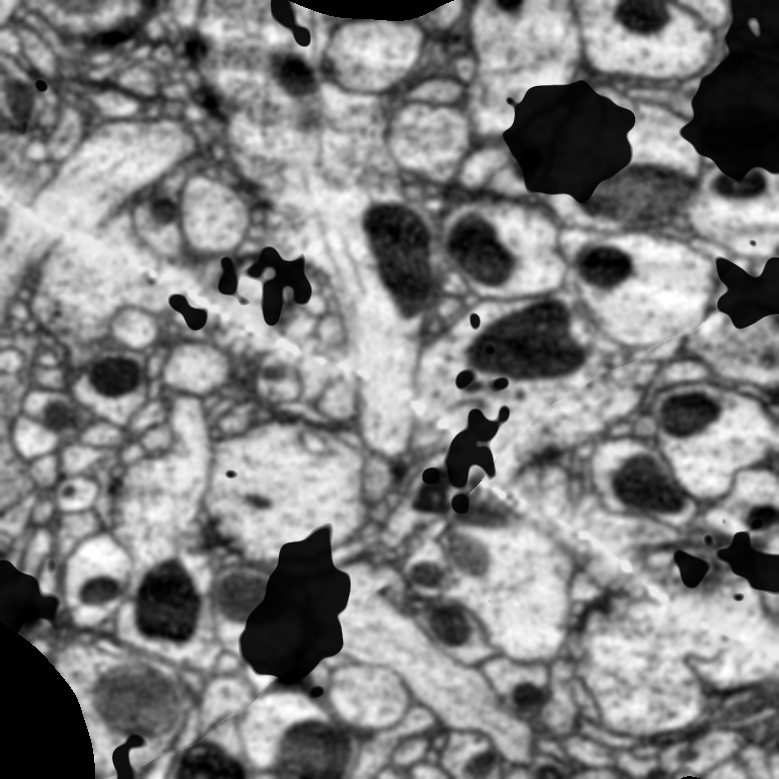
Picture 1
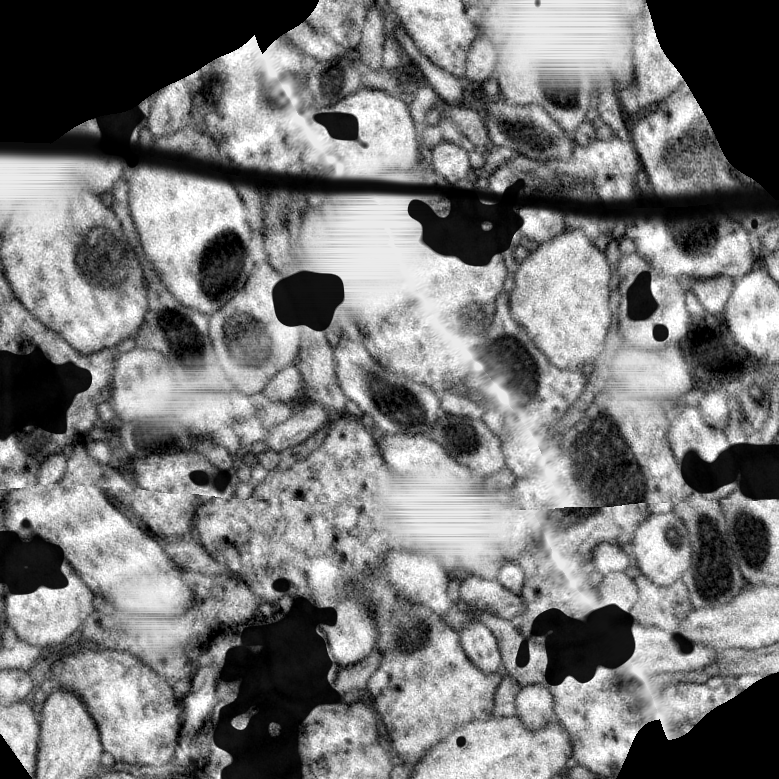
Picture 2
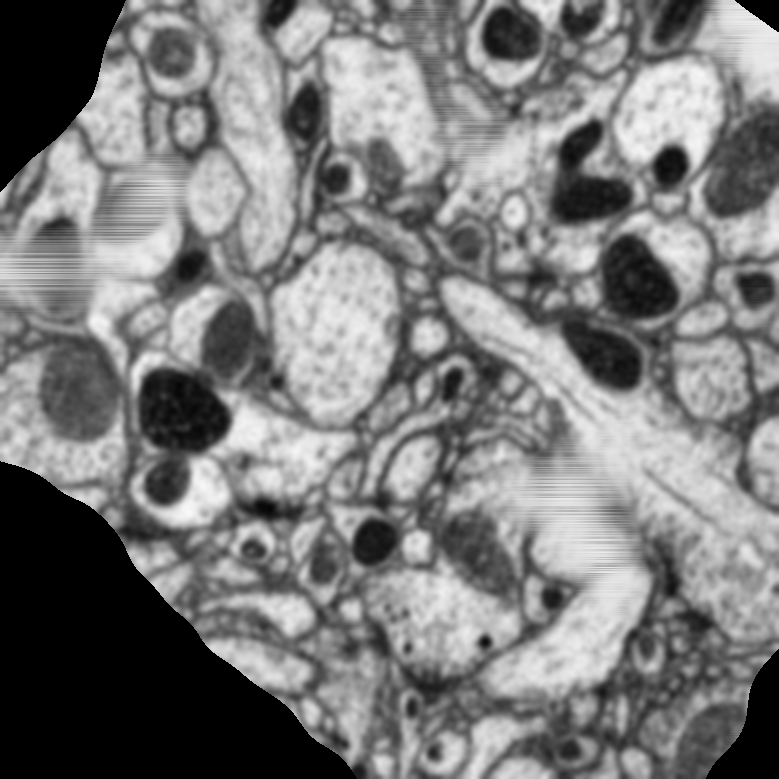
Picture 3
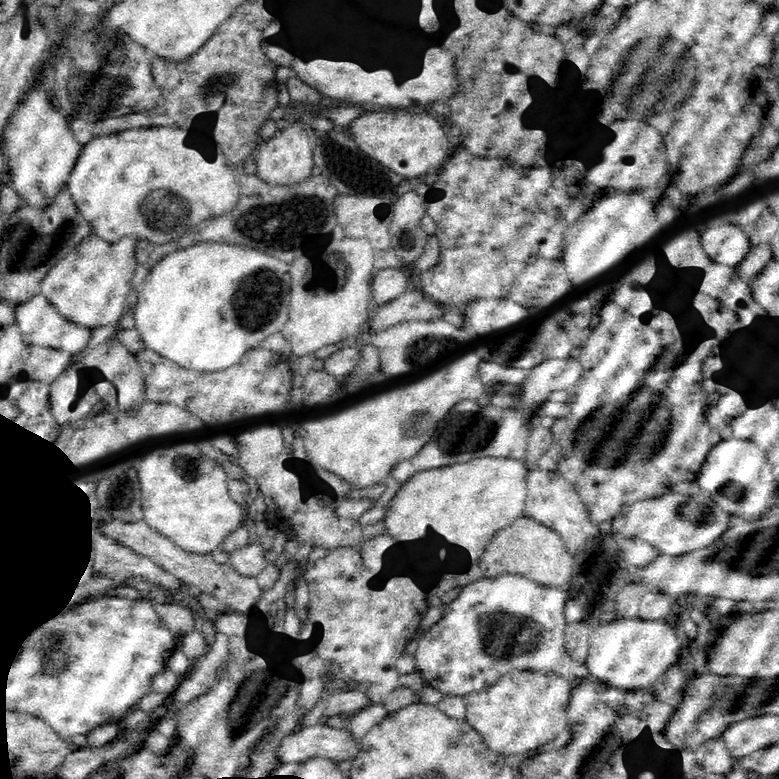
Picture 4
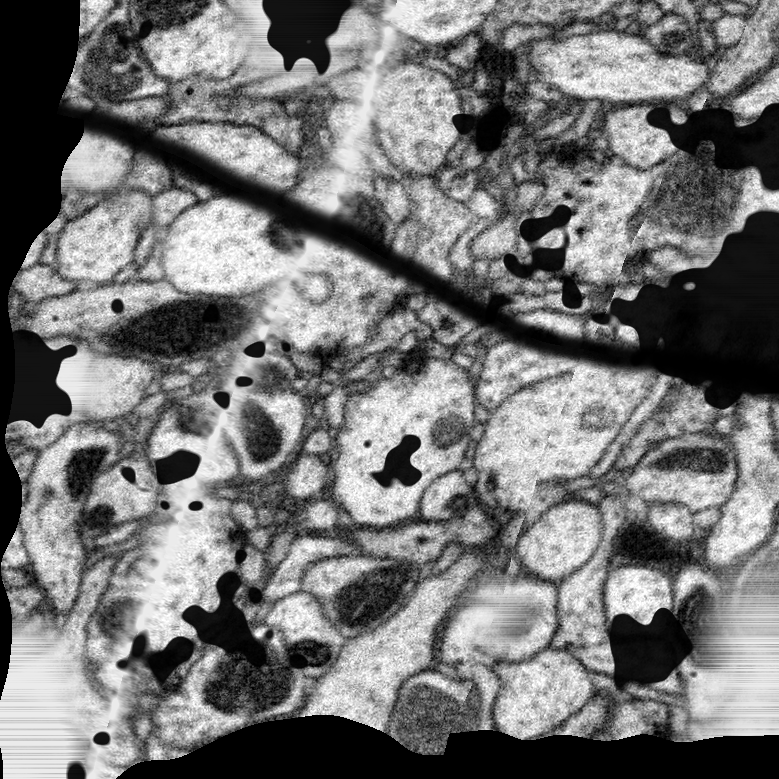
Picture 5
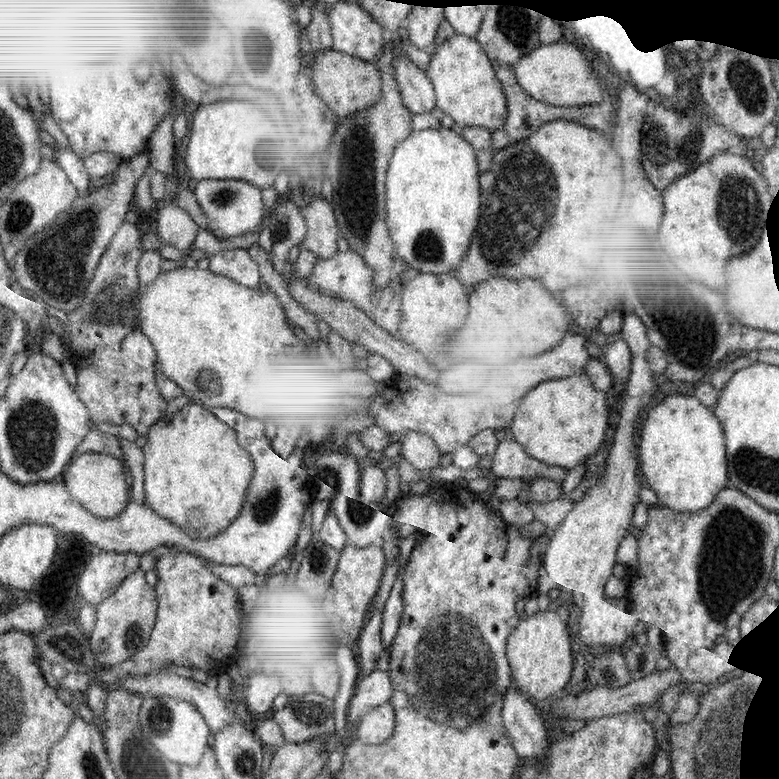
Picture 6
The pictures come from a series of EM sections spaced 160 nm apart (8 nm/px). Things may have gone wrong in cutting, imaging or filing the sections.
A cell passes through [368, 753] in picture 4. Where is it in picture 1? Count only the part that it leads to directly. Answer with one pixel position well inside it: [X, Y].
[470, 758]

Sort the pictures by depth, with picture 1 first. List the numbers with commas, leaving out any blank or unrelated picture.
1, 3, 5, 6, 2, 4

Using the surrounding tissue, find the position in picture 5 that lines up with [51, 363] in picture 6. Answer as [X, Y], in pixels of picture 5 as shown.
[436, 633]

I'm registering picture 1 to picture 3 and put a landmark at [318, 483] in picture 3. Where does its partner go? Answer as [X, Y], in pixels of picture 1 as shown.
[156, 456]

